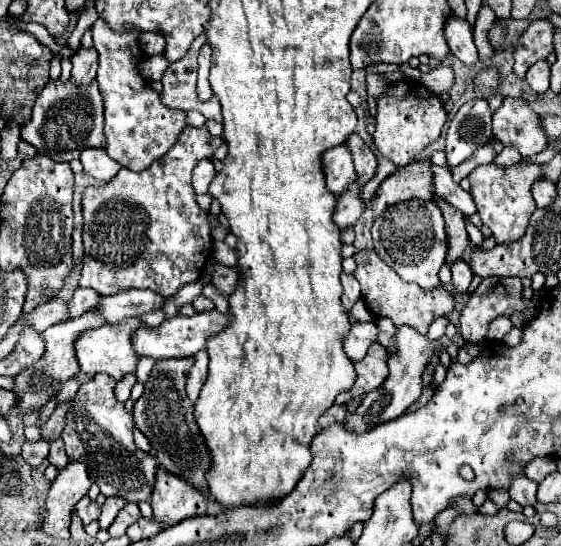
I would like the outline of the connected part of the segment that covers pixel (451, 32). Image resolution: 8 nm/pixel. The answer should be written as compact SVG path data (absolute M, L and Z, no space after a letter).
M452 16L446 24L446 40L450 44L450 50L456 58L460 58L464 64L472 66L478 62L478 50L474 46L470 24L462 18Z

